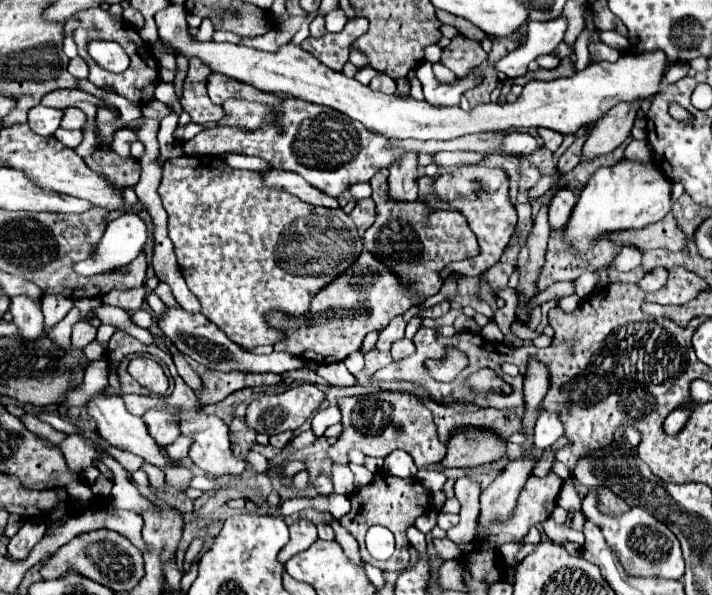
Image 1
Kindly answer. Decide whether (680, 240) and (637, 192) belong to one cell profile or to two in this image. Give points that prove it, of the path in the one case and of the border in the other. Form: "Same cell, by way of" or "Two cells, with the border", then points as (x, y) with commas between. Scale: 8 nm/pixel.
Two cells, with the border (605, 237), (616, 231), (643, 229), (652, 225), (652, 223), (657, 223), (671, 212)

